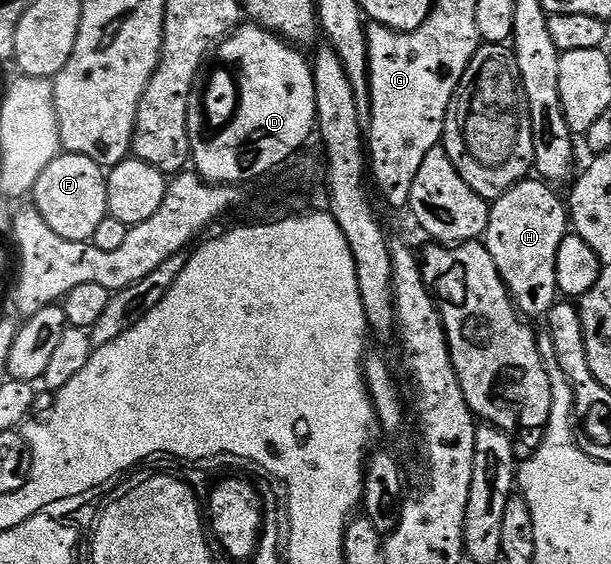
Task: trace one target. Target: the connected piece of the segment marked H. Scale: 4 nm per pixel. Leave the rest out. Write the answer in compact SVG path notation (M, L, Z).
M537 177L517 183L510 191L492 200L489 224L483 236L484 245L495 261L517 311L530 320L540 315L541 318L548 316L559 299L556 254L570 230L571 216L566 200L560 199L552 190L556 191Z

